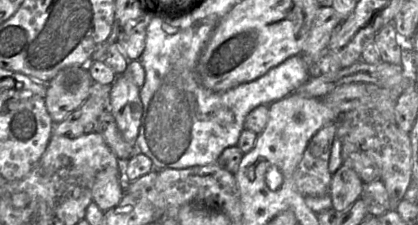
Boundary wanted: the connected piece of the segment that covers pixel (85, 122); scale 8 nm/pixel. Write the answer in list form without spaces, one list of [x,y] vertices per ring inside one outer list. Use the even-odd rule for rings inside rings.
[[[89,96],[85,102],[63,121],[55,124],[52,134],[77,138],[97,132],[100,115],[109,109],[109,101],[100,97]]]

